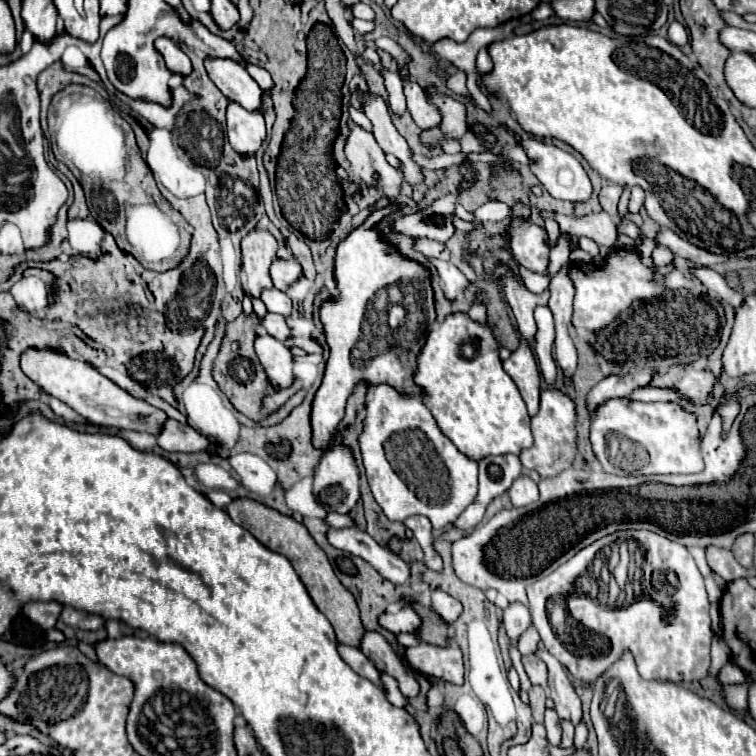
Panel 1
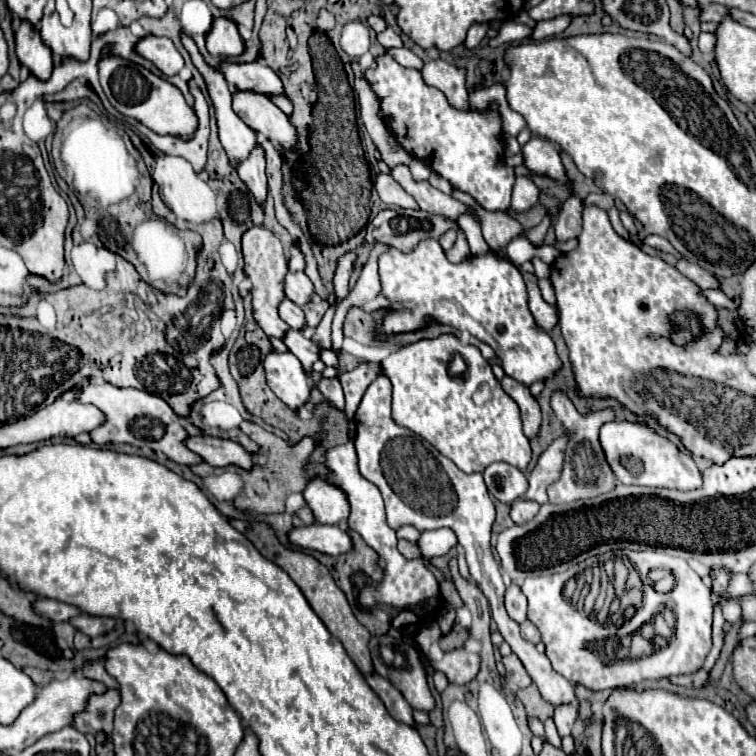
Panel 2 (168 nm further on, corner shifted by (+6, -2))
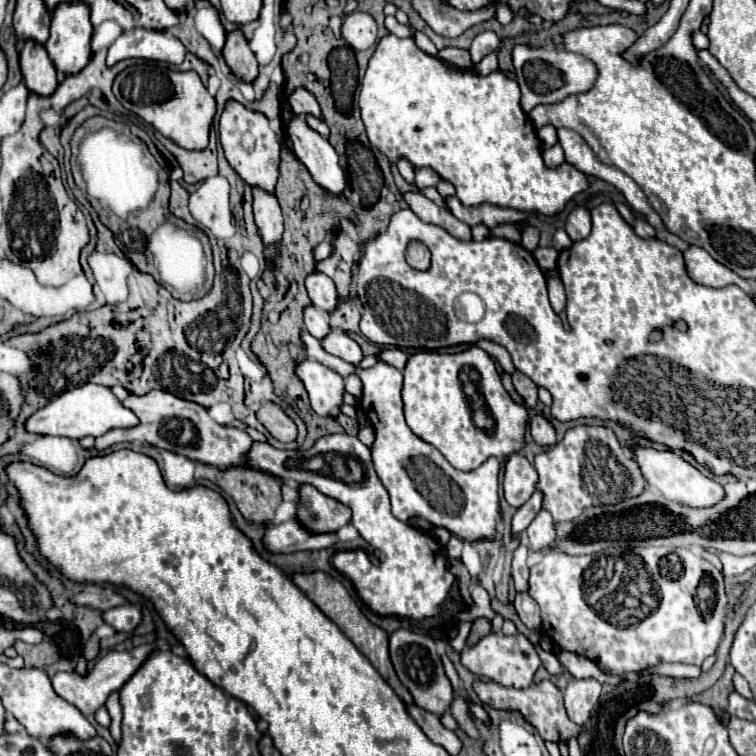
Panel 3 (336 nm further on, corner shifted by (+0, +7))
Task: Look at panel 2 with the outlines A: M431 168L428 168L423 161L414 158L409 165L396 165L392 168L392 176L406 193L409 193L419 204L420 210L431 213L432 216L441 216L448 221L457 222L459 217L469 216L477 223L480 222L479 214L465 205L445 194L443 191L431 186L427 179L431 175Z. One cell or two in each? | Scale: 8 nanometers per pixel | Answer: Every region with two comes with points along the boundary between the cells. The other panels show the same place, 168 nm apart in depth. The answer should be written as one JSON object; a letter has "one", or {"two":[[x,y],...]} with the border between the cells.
{"A":{"two":[[408,166],[410,175],[415,180],[427,181]]}}

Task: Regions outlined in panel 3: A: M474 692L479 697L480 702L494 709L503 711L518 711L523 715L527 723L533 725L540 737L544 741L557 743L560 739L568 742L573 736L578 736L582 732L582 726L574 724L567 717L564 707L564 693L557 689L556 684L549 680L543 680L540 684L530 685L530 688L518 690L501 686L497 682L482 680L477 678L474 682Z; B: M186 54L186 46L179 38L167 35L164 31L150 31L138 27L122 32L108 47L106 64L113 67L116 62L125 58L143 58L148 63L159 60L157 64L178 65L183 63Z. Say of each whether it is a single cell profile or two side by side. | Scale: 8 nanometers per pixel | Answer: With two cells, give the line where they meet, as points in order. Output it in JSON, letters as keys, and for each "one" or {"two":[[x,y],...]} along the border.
{"A":"one","B":"one"}

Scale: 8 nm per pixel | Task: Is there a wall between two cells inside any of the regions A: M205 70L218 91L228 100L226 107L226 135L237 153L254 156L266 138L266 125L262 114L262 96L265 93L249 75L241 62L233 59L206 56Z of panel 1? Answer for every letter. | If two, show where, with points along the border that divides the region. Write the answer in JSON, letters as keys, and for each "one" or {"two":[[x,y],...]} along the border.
{"A":{"two":[[228,100],[232,99],[249,110],[252,108],[261,110]]}}

